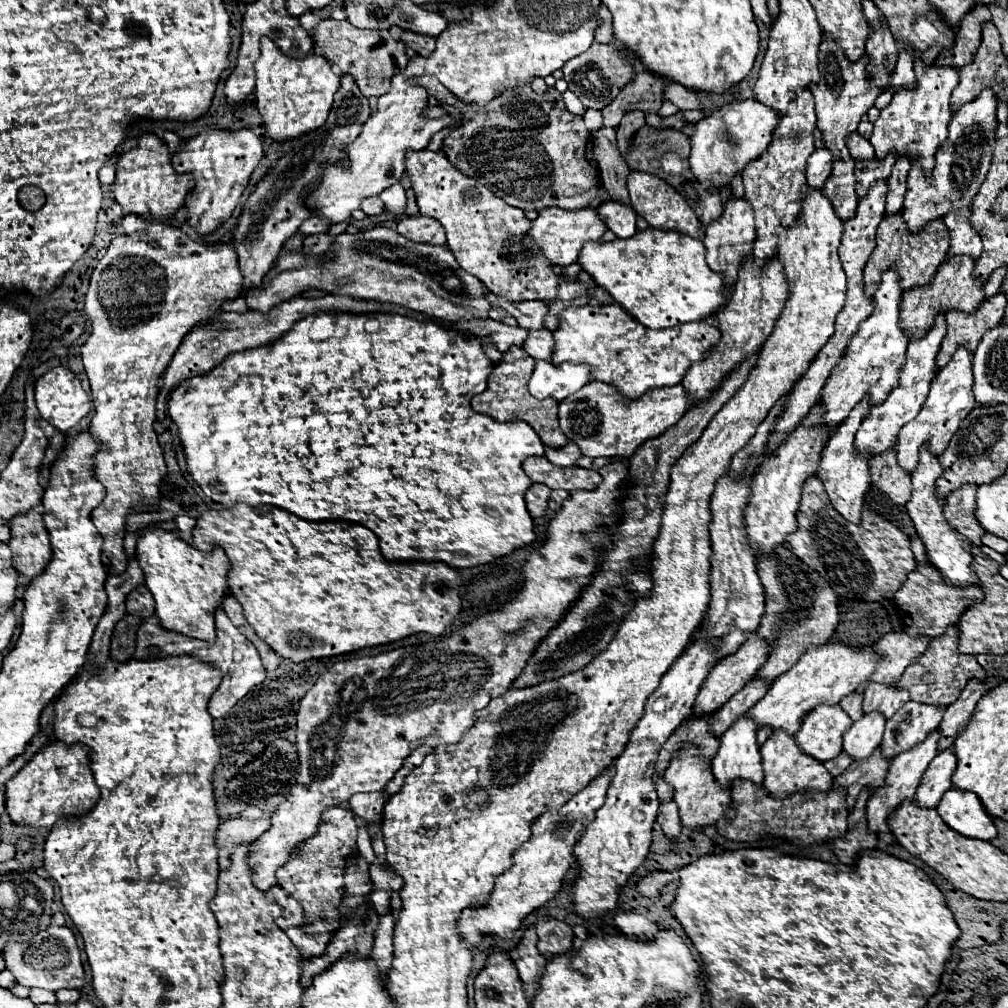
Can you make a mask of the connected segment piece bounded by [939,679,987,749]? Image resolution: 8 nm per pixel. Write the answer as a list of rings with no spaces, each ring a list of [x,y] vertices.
[[[969,679],[969,683],[965,685],[965,689],[961,691],[961,695],[957,697],[957,701],[953,701],[943,715],[943,721],[939,725],[941,731],[941,739],[939,739],[939,749],[951,749],[953,741],[957,737],[957,733],[961,733],[961,729],[965,729],[965,725],[969,723],[977,701],[981,699],[981,695],[987,691],[985,681],[979,679]]]

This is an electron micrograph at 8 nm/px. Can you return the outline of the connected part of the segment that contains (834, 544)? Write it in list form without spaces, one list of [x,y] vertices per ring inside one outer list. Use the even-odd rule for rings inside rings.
[[[817,475],[803,485],[803,497],[797,511],[797,531],[789,533],[791,551],[811,569],[821,573],[837,595],[861,601],[891,599],[907,573],[915,569],[909,537],[891,521],[877,515],[867,503],[861,509],[861,523],[851,523],[837,513]]]

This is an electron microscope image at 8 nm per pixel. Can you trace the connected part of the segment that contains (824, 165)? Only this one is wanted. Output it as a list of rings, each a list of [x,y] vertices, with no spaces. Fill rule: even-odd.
[[[827,147],[815,149],[807,161],[807,185],[815,189],[823,187],[831,169],[833,169],[833,153]]]

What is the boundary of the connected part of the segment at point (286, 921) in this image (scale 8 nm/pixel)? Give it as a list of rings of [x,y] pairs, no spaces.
[[[293,897],[287,899],[287,907],[283,909],[281,917],[277,919],[277,925],[281,925],[281,929],[285,929],[285,931],[287,931],[287,927],[301,925],[301,905],[297,905],[297,901],[293,901]]]

